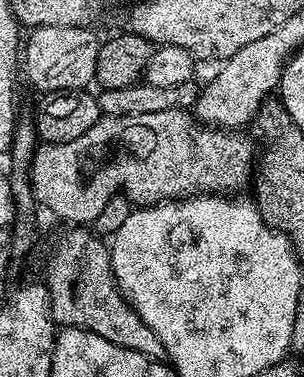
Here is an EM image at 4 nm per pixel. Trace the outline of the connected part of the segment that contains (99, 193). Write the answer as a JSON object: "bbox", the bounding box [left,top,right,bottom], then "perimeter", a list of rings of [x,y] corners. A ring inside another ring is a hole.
{"bbox":[30,109,257,223],"perimeter":[[[181,109],[155,111],[153,115],[100,116],[99,121],[78,139],[60,145],[43,143],[36,148],[30,171],[33,195],[42,208],[44,205],[49,212],[71,221],[67,223],[92,223],[105,205],[119,194],[139,207],[200,195],[235,195],[250,181],[252,184],[253,162],[257,157],[256,142],[243,133],[201,127],[190,112]]]}

